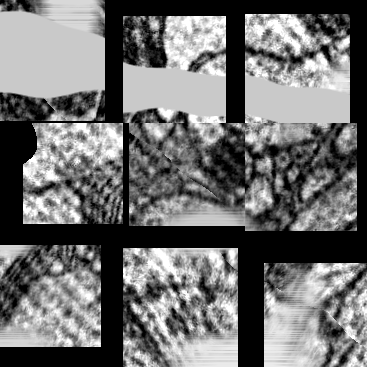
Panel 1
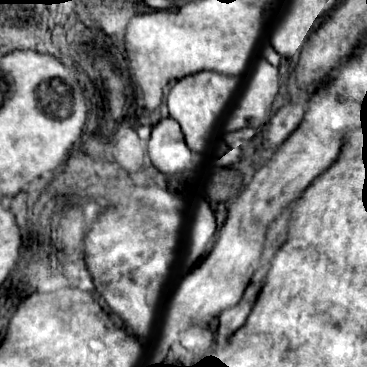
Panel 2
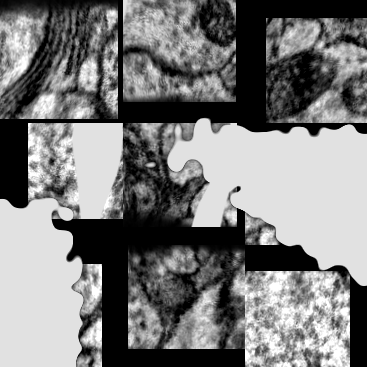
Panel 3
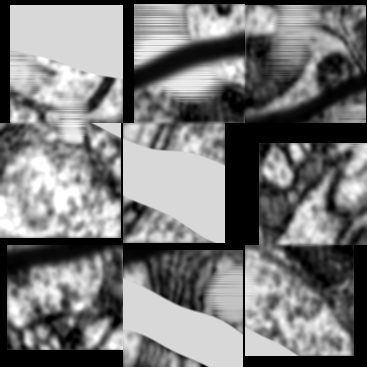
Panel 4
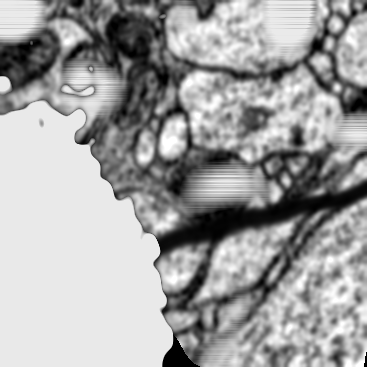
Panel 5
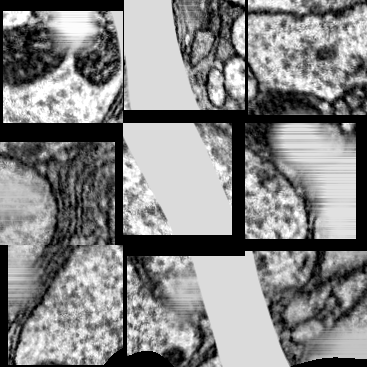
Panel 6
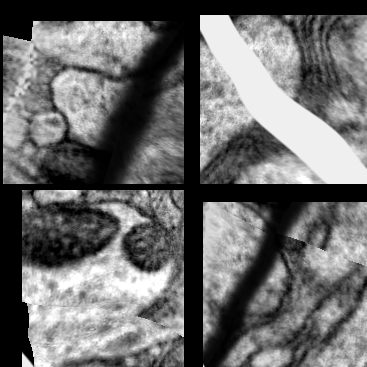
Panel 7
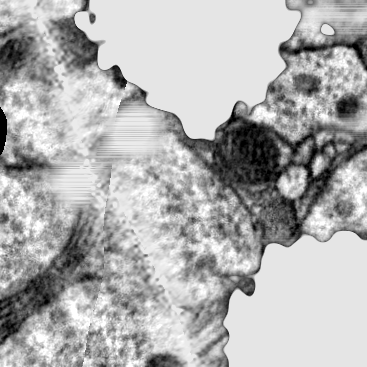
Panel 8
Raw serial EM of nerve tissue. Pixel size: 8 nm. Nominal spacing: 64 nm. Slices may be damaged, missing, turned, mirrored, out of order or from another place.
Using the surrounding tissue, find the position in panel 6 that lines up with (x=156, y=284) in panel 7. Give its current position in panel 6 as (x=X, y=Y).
(x=105, y=99)

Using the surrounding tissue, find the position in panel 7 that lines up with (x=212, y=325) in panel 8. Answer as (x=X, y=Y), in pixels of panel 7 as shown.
(x=248, y=335)

